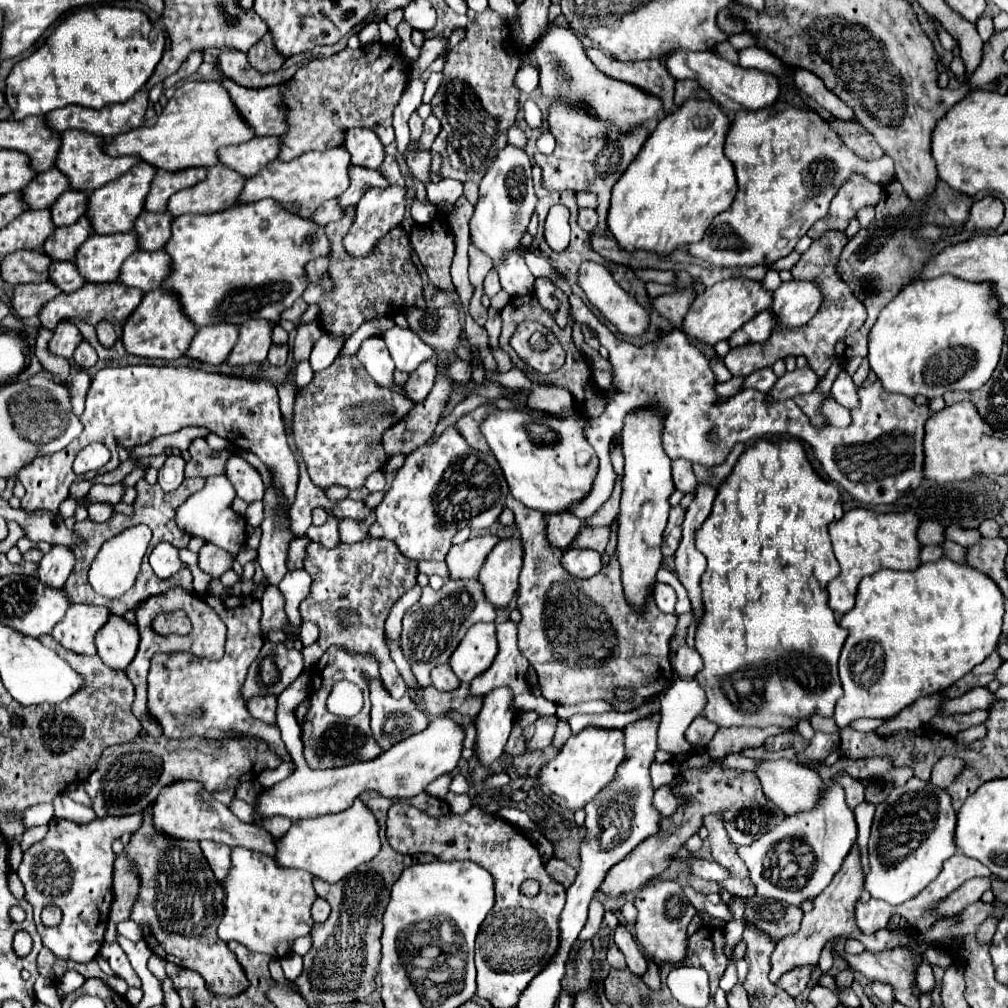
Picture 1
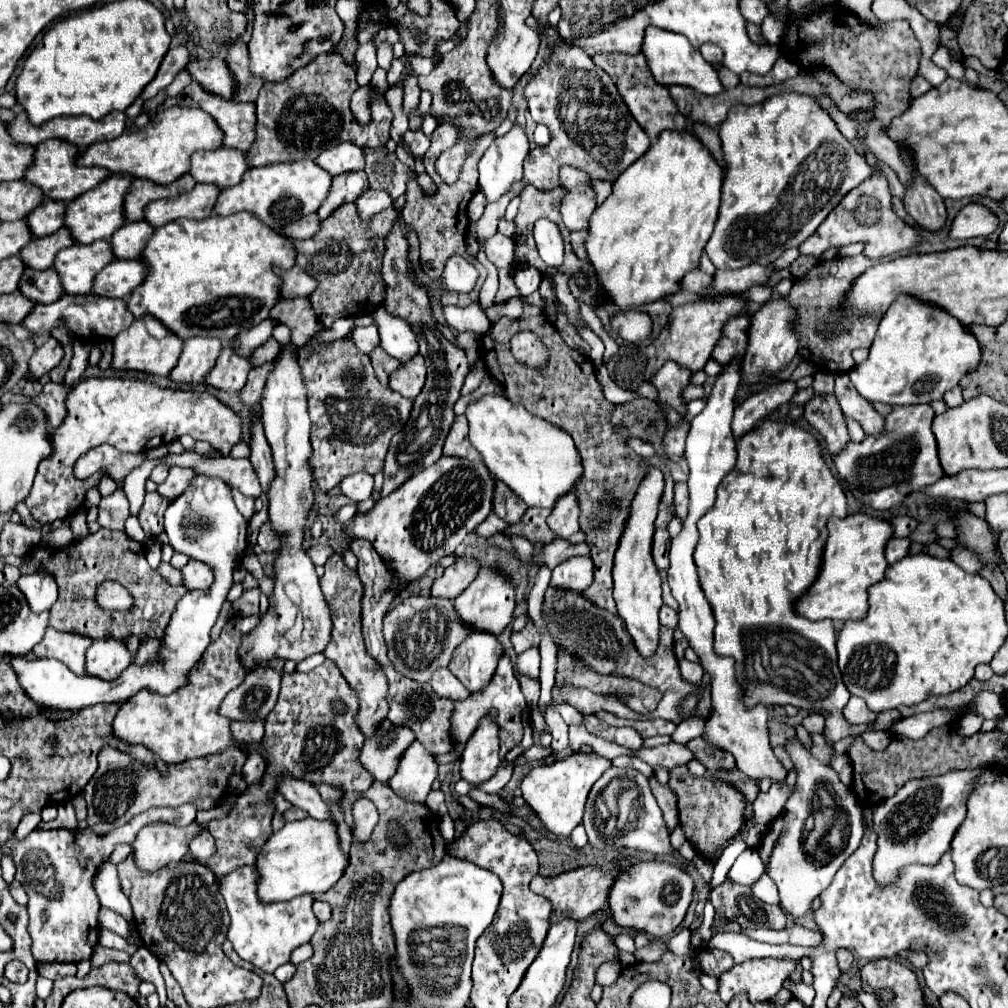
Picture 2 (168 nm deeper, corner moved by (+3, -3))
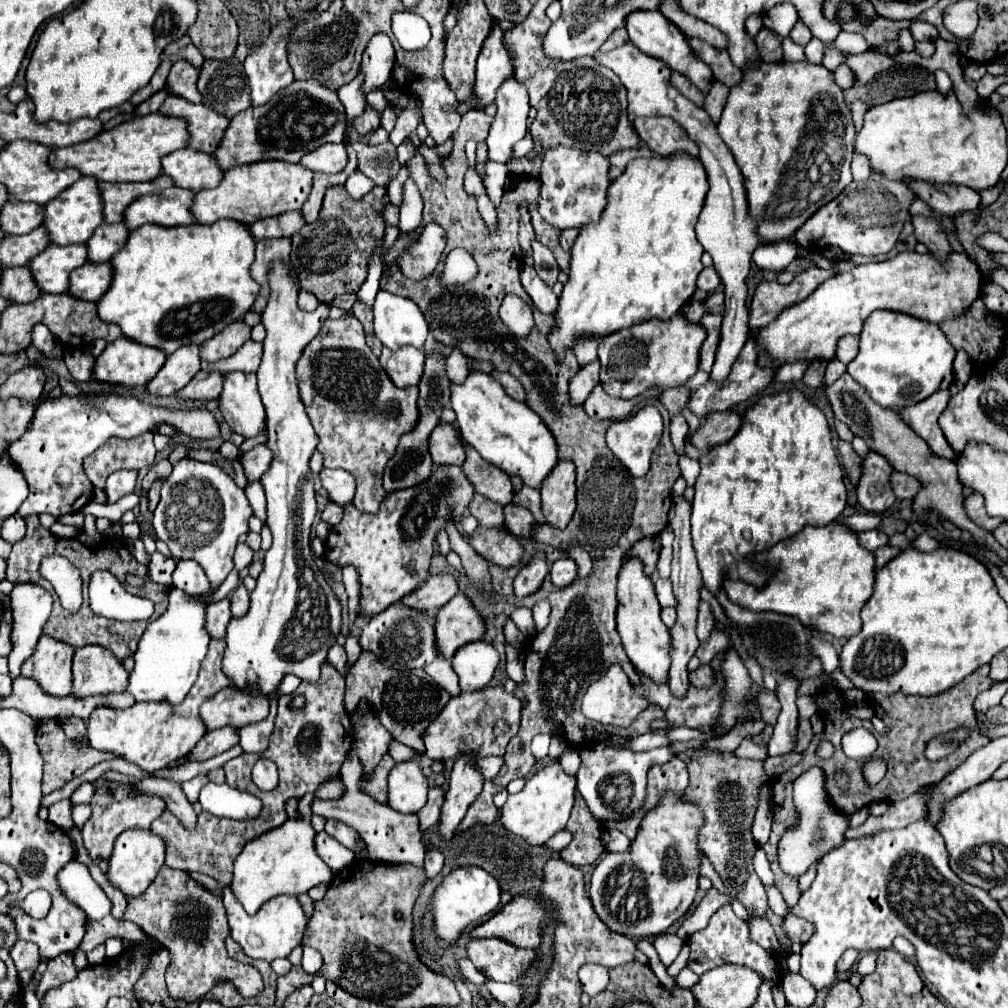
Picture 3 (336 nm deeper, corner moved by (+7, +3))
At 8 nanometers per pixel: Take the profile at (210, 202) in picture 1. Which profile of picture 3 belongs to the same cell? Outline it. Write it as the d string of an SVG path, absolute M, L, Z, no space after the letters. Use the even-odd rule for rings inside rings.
M166 188L160 194L146 194L134 200L126 208L124 224L130 230L136 230L144 224L160 224L160 226L178 226L178 224L192 224L192 202L194 192L188 188Z

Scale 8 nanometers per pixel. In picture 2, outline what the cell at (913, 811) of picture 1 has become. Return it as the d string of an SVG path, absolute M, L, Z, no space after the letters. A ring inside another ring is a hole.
M952 770L942 776L930 776L910 780L896 796L884 800L874 810L874 832L878 834L878 850L874 856L874 878L878 884L890 884L898 878L898 870L908 864L936 864L962 820L966 818L966 802L974 792L974 780L986 772L976 770Z

